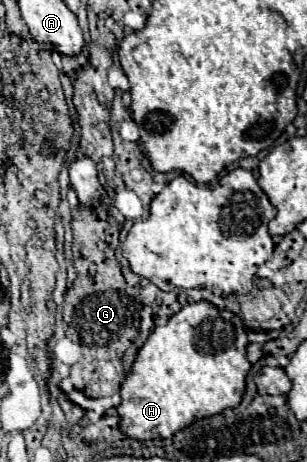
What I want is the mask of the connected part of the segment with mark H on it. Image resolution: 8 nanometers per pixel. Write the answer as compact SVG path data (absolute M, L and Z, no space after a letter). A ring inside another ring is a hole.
M207 301L187 303L187 305L181 307L181 311L175 313L165 325L157 325L157 327L153 329L153 333L149 335L149 339L145 341L145 345L139 349L137 359L135 359L135 363L133 363L133 369L131 369L131 373L127 375L127 379L123 381L123 385L121 385L121 397L123 397L123 403L119 405L121 431L127 433L129 437L141 439L141 441L145 441L145 439L165 439L165 437L173 437L179 429L189 427L189 425L191 425L193 421L197 421L197 419L211 417L211 415L223 413L225 409L237 407L237 405L241 403L243 393L245 393L245 377L247 377L249 371L251 371L251 363L249 363L245 351L237 349L237 345L235 345L235 339L237 339L237 333L239 333L239 331L241 331L241 317L239 317L239 315L235 315L235 313L231 313L231 311L227 311L227 309L219 311L215 305L211 305L211 303L207 303Z

